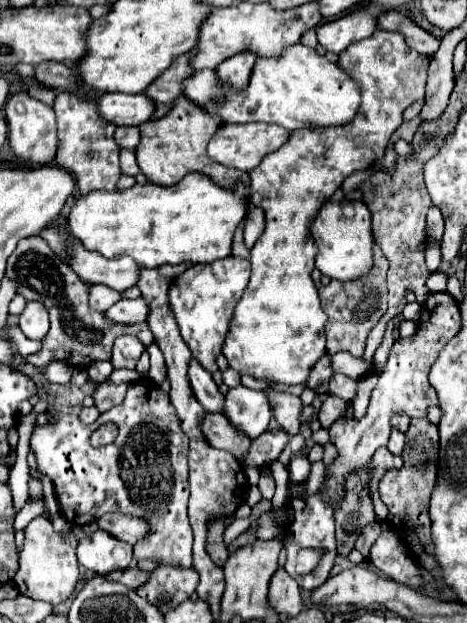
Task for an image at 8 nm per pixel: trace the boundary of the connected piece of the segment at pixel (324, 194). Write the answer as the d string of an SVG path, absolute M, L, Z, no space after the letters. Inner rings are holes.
M376 30L374 36L364 38L352 44L348 50L340 52L338 66L348 72L354 84L360 88L362 102L352 122L346 126L330 126L330 128L304 128L294 130L288 136L288 142L282 144L276 152L270 152L262 158L262 162L250 170L250 202L260 206L266 216L266 230L250 250L251 276L250 284L234 310L234 318L230 322L230 332L224 344L224 356L228 364L236 372L248 372L256 380L270 382L300 382L304 384L310 368L326 354L324 348L324 322L326 314L320 306L320 298L316 286L310 278L314 268L316 244L310 234L310 222L320 212L322 204L332 198L332 194L342 186L342 180L356 170L366 170L378 158L384 156L386 144L392 132L402 124L402 112L425 98L426 68L428 58L412 50L402 34ZM332 136L346 136L346 142L338 148L338 152L330 158L326 152L332 146Z

